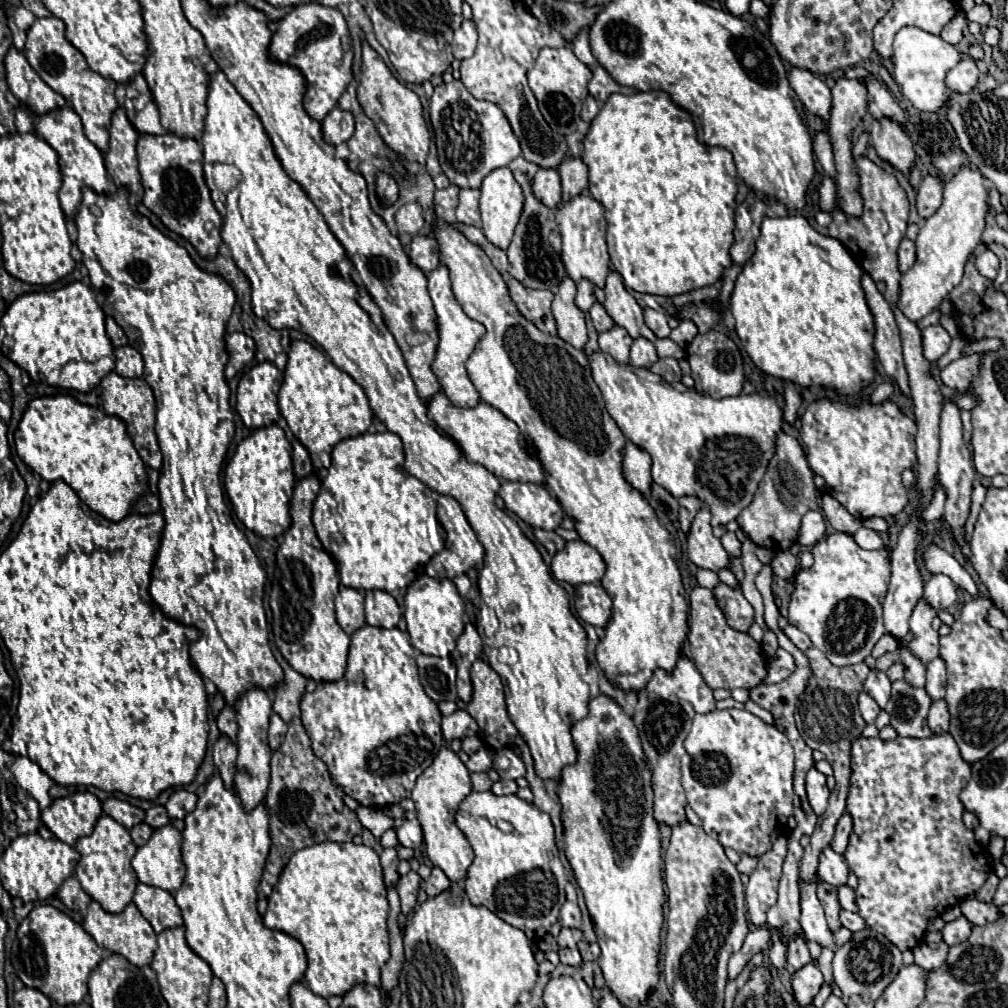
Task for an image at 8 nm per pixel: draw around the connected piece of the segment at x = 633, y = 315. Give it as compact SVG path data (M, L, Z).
M610 270L608 272L604 292L606 292L604 308L606 308L606 312L610 314L610 318L618 326L626 328L632 338L644 336L644 338L656 342L654 332L644 324L642 308L638 306L638 302L634 300L634 296L626 292L626 288L622 284L622 276L616 270Z

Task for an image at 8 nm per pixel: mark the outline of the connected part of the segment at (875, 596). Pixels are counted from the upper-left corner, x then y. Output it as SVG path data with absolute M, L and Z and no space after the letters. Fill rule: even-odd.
M834 532L812 548L814 564L796 572L794 592L788 606L788 622L810 636L812 644L836 666L864 662L874 644L886 634L882 624L882 602L888 592L888 552L864 550L850 534Z

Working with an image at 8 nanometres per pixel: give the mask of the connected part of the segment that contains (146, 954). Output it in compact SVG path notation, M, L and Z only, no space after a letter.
M92 900L82 926L96 940L96 944L106 948L108 952L122 954L124 958L132 960L132 964L150 964L152 962L152 956L156 950L156 932L152 930L150 922L140 914L140 910L136 908L134 902L130 902L122 912L110 914L96 900Z

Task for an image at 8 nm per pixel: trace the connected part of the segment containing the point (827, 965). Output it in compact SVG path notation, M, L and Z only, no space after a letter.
M824 947L818 958L818 968L820 968L820 972L824 974L826 984L832 984L832 982L834 982L832 970L833 956L834 952L831 949Z

